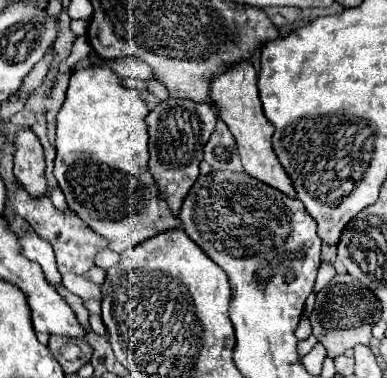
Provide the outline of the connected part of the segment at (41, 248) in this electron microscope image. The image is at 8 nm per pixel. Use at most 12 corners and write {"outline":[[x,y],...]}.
{"outline":[[32,229],[20,237],[22,253],[40,263],[46,281],[62,285],[52,245]]}

